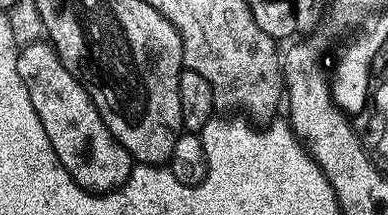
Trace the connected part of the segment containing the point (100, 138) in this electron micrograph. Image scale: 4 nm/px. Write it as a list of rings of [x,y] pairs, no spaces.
[[[42,40],[26,46],[24,43],[17,52],[17,71],[27,88],[27,96],[31,96],[31,104],[35,104],[35,112],[39,112],[39,120],[43,120],[43,132],[51,140],[55,156],[59,156],[70,176],[83,189],[94,192],[108,192],[123,185],[135,165],[133,158],[111,136],[107,124],[103,124],[103,116],[99,116],[91,96],[87,96],[85,85],[67,72],[52,42]]]

